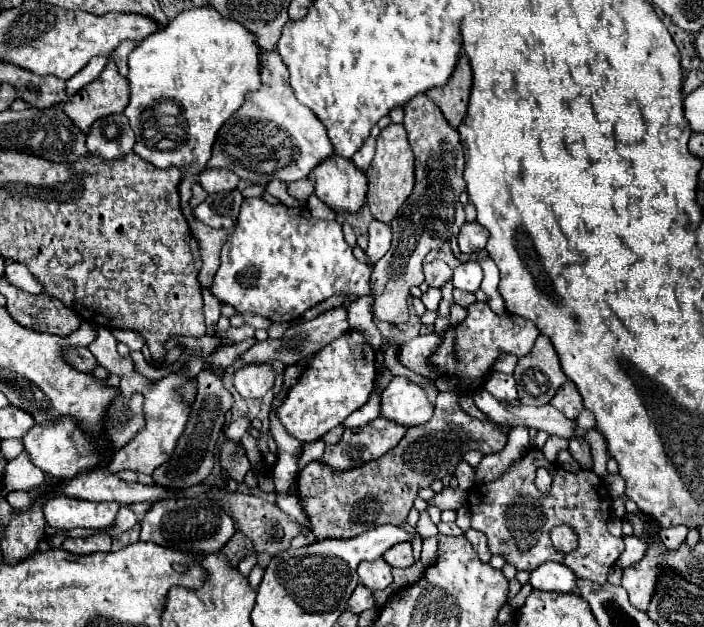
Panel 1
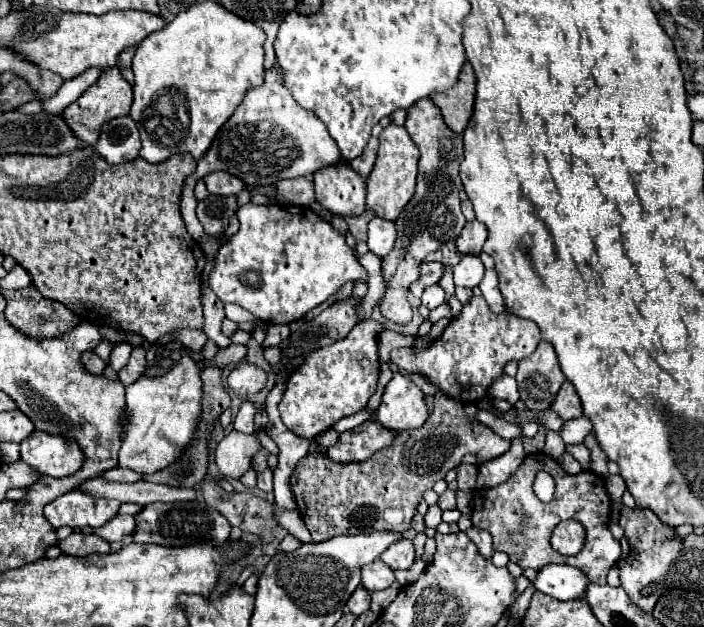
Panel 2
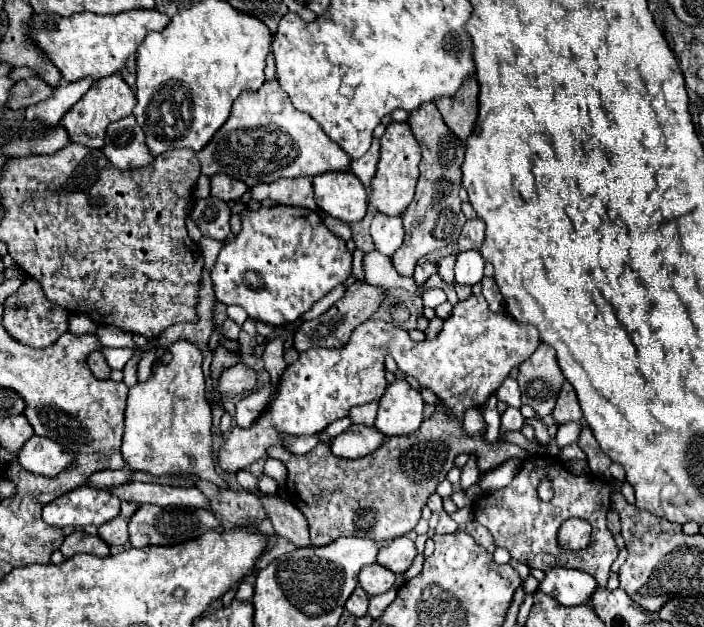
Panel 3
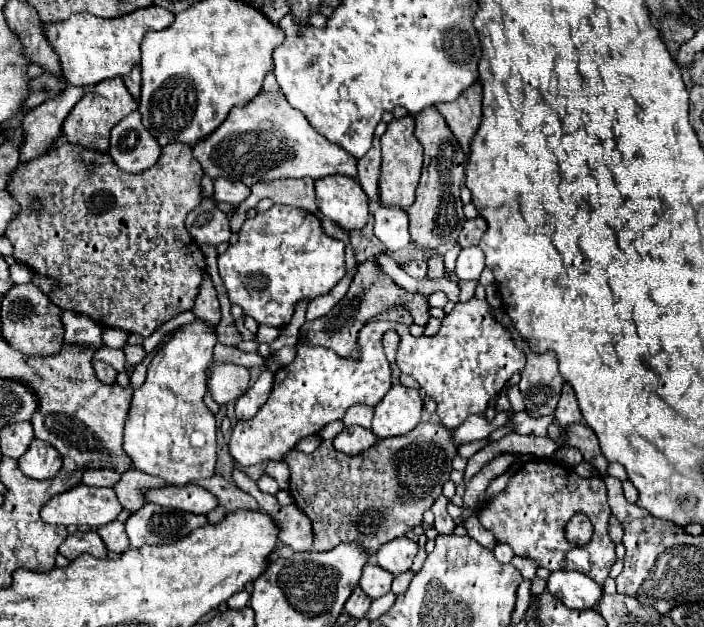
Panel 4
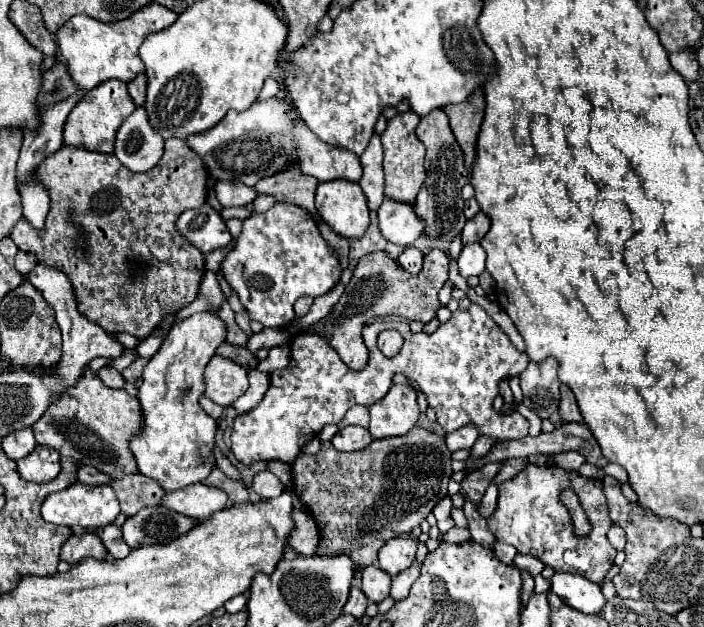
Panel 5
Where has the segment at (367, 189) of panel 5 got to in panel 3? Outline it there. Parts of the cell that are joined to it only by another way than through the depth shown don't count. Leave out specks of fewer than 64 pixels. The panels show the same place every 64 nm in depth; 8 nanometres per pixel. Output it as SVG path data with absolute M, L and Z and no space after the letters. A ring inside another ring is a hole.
M374 138L374 140L372 140L370 150L368 150L362 158L358 158L350 162L352 172L354 172L354 174L364 182L364 186L366 186L366 188L370 186L370 180L372 180L372 176L376 174L376 164L378 164L379 157L380 139Z

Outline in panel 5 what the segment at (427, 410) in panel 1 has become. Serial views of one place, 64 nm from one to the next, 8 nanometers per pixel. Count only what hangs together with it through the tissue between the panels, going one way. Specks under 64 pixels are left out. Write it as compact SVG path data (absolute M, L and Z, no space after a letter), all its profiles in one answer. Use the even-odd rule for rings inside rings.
M394 384L390 392L370 406L370 434L372 438L402 436L416 426L420 408L416 390L406 384Z

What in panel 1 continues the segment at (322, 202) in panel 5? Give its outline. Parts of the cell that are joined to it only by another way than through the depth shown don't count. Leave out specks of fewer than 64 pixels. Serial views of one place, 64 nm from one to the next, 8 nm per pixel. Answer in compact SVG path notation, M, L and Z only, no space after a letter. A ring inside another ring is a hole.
M334 154L314 168L314 188L316 196L332 210L358 212L366 200L368 180L352 160Z

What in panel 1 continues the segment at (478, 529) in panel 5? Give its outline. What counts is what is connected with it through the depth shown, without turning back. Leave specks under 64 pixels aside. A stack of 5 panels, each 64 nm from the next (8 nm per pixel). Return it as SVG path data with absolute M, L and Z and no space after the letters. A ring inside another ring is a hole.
M468 530L466 534L464 534L468 540L470 540L470 544L472 544L472 548L476 550L476 554L478 554L478 558L482 560L482 562L488 562L490 560L490 550L488 550L488 542L486 542L486 536L482 534L482 532L478 532L478 530Z

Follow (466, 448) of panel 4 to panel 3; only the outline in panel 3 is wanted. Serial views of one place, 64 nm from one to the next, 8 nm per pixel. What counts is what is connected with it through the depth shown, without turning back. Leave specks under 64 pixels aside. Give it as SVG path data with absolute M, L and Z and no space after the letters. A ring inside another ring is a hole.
M492 395L482 409L482 415L487 423L487 432L485 440L487 442L495 442L499 438L500 417L501 415L497 411L498 399Z

